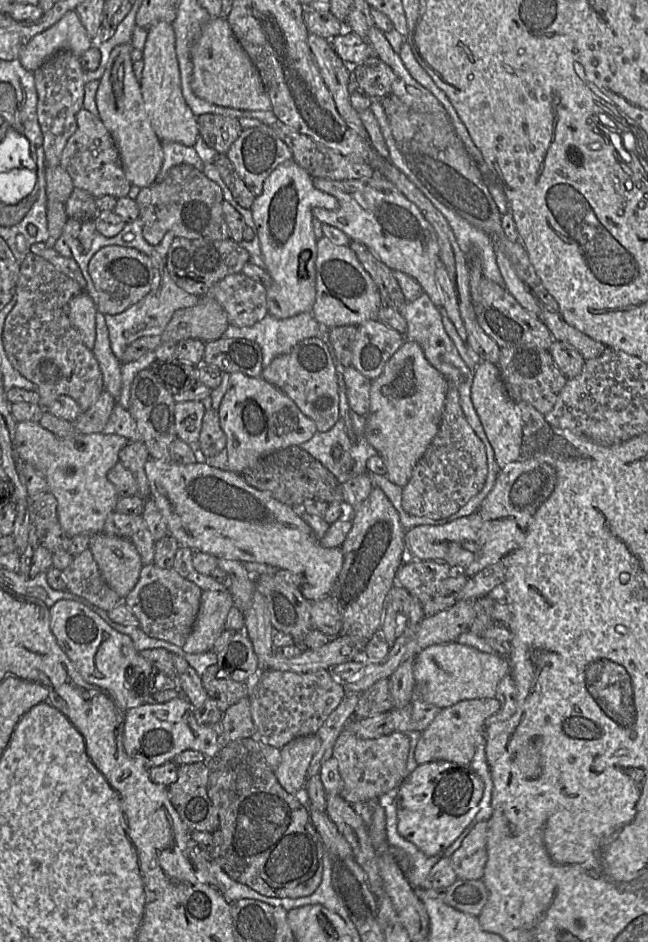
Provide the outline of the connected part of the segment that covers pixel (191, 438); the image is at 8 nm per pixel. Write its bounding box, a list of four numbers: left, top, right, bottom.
[175,401,206,447]

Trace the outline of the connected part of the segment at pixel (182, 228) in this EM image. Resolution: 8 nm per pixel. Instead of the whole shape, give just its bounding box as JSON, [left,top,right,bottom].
[135,164,229,244]

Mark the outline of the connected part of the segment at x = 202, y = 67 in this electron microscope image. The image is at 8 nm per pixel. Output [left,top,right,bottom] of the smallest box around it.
[191,18,271,111]

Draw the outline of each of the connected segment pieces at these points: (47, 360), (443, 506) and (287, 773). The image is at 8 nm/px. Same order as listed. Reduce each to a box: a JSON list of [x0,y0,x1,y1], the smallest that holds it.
[[2,253,105,412],[402,382,487,518],[274,735,319,798]]

